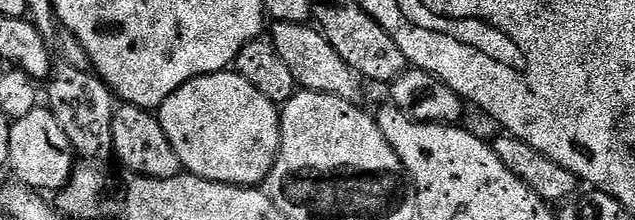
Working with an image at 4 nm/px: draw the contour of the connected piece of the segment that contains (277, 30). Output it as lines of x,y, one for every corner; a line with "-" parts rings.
277,22
271,30
272,47
276,49
278,56
282,56
282,60
286,60
290,72
294,72
294,80
299,89
338,96
338,100
347,102
363,103
365,79
354,73
350,64
346,64
346,60
342,60
342,56
334,52
330,40
326,40
326,36
315,25

